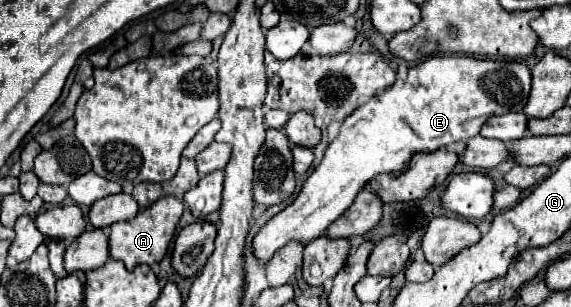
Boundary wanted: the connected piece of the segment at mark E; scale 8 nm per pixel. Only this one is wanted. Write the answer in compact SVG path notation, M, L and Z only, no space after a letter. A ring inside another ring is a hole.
M431 56L425 62L411 66L407 72L407 78L395 80L395 84L391 86L391 92L383 92L371 98L365 106L357 108L351 116L347 116L347 120L339 128L339 134L327 146L321 164L305 180L297 200L277 216L273 216L255 236L253 246L255 246L257 258L271 260L271 256L291 240L307 244L323 236L327 226L345 214L345 210L353 204L357 192L375 174L401 172L411 162L411 156L417 152L433 152L451 142L461 142L461 140L467 142L469 138L479 134L483 122L489 116L523 112L529 92L531 92L531 74L523 62L505 62L505 60L493 62L493 60L479 60L471 56ZM485 84L495 84L495 96L485 90Z

